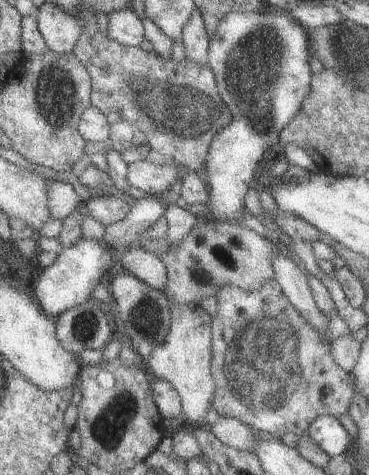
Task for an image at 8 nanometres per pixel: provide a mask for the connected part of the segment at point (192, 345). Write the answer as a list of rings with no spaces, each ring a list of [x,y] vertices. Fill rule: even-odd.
[[[166,301],[168,309],[168,329],[158,345],[150,349],[146,357],[140,357],[138,363],[158,381],[166,381],[178,395],[182,407],[182,419],[190,423],[204,423],[210,397],[214,397],[214,383],[210,381],[210,317],[198,305],[182,305]]]

